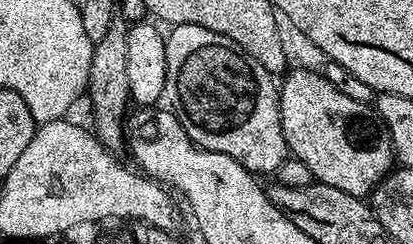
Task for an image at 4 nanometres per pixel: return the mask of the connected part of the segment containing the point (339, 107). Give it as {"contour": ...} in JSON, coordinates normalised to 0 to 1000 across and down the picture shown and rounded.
{"contour":[[[705,279],[680,320],[673,418],[692,607],[714,652],[736,668],[736,684],[746,684],[746,701],[755,701],[763,746],[794,766],[823,766],[823,783],[843,783],[843,799],[886,816],[932,734],[935,713],[956,689],[954,594],[913,459],[896,430],[862,422],[862,406],[804,357],[787,295]]]}

